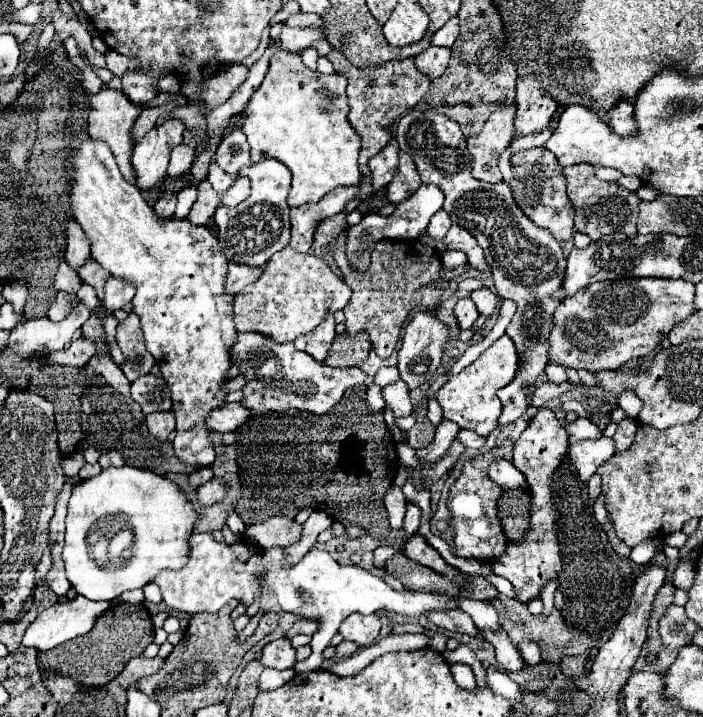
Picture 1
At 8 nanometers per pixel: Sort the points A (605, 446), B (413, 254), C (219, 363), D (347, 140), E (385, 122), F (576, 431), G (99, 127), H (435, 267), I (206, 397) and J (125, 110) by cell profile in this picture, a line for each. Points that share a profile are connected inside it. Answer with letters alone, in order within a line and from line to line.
A
B H
C I
D
E
F
G J

